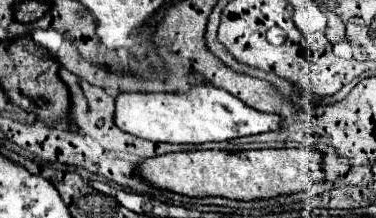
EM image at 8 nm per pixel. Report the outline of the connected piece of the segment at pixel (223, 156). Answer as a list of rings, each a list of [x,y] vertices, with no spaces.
[[[313,147],[261,149],[261,151],[187,151],[167,153],[141,163],[139,173],[155,187],[187,197],[227,197],[237,201],[271,199],[277,195],[301,193],[325,181],[321,169],[323,153]]]

